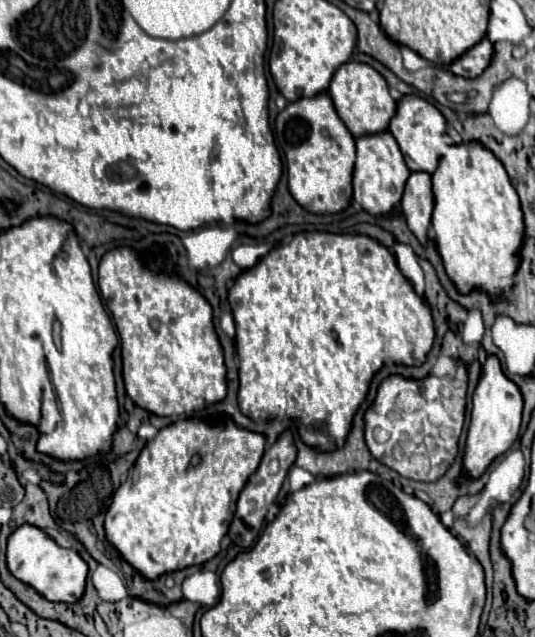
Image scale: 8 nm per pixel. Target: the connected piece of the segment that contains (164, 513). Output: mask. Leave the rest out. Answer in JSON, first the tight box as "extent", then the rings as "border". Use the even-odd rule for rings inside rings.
{"extent":[105,418,265,579],"border":[[[184,418],[171,423],[147,441],[141,449],[135,465],[129,469],[129,477],[113,495],[113,503],[105,515],[107,539],[121,551],[121,555],[147,579],[189,565],[201,565],[213,559],[221,549],[221,539],[229,529],[231,515],[235,515],[235,499],[247,485],[251,471],[259,467],[259,459],[265,451],[265,435],[245,431],[233,421],[207,422],[196,418]],[[199,453],[201,465],[189,471],[189,459]]]}

